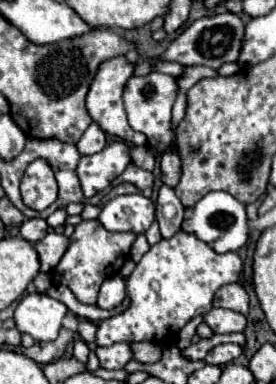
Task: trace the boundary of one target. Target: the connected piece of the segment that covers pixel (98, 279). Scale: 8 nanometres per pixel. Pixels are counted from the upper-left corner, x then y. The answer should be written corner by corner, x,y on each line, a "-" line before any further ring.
98,219
96,221
82,221
80,225
76,225
76,229
70,237
70,247
64,253
58,267
54,269
52,281
56,285
68,285
80,303
94,305
102,281
120,273
120,267
128,259
128,251
132,247
134,239
136,239
134,233
106,231

